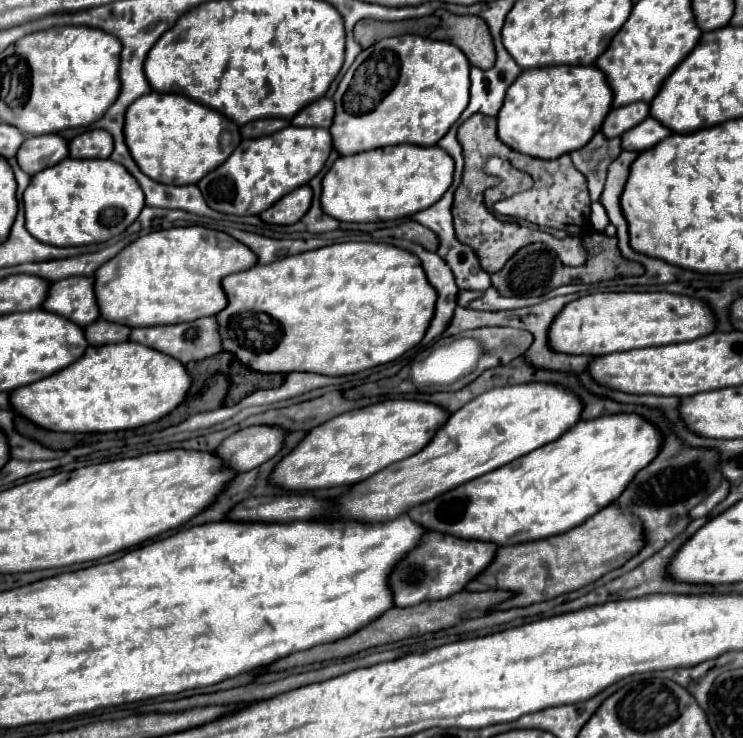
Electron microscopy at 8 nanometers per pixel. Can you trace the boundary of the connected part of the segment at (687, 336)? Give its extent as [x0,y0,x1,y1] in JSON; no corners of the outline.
[549,292,713,356]

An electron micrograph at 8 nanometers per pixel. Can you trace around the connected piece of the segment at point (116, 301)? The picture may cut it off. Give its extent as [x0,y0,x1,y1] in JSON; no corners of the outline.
[95,226,257,328]

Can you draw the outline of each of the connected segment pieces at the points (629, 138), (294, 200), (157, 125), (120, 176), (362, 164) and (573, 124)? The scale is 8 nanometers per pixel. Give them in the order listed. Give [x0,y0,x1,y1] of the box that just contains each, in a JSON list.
[[621,118,671,152],[259,186,311,226],[125,92,241,184],[23,158,145,246],[321,144,453,222],[497,66,613,158]]

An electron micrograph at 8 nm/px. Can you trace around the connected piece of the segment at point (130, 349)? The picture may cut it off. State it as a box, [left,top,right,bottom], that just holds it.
[9,342,191,432]

